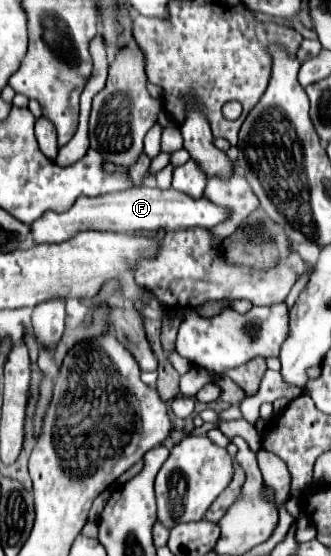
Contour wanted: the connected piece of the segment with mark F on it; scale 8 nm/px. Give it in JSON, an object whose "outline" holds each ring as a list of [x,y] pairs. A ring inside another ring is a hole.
{"outline":[[[131,187],[123,193],[107,193],[99,197],[79,197],[71,209],[63,213],[47,211],[43,217],[39,217],[33,225],[33,241],[35,243],[61,243],[71,239],[75,233],[81,233],[83,229],[99,229],[109,233],[133,233],[137,229],[155,229],[163,227],[165,231],[175,229],[187,229],[187,227],[203,227],[209,229],[217,223],[221,223],[225,217],[229,217],[229,211],[201,199],[191,199],[185,193],[179,193],[175,189],[161,191],[157,187]]]}

